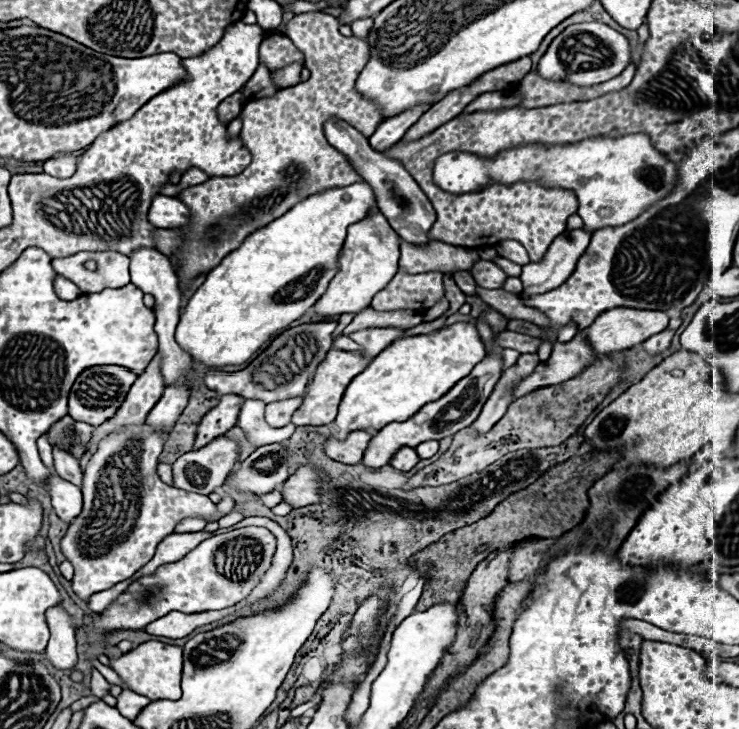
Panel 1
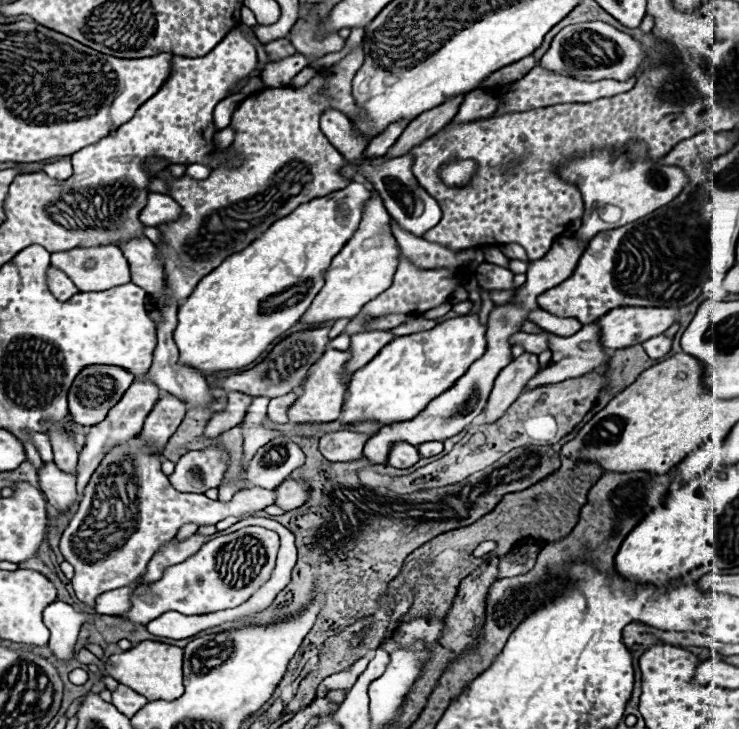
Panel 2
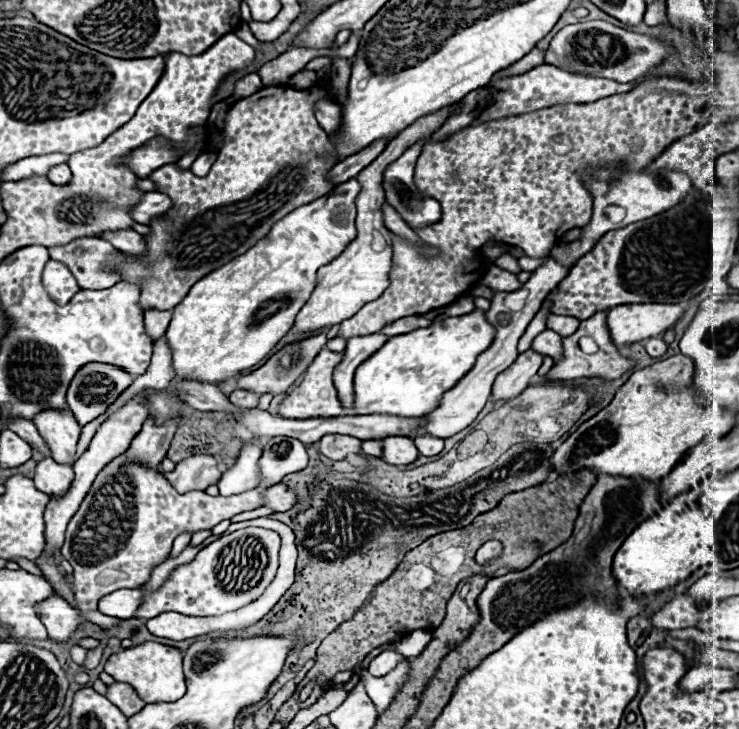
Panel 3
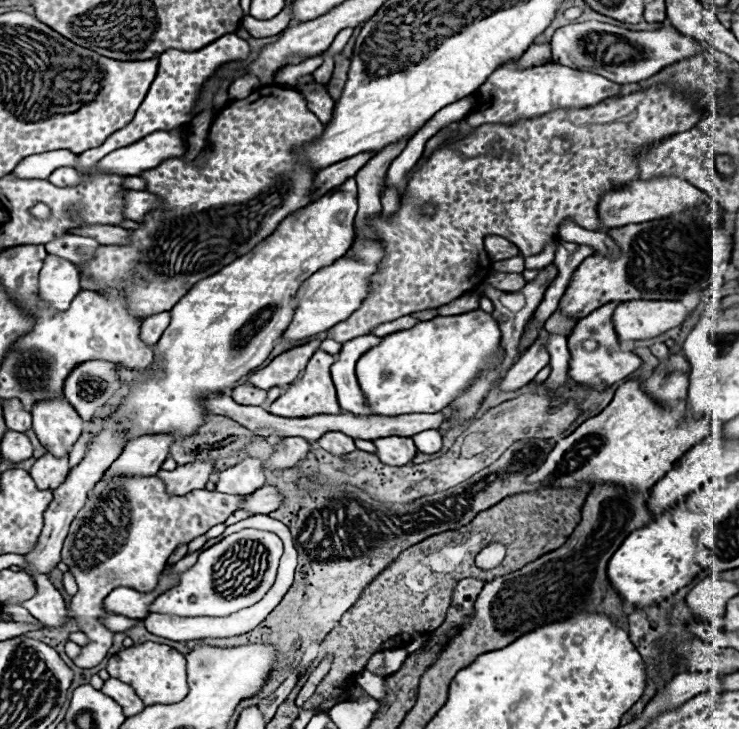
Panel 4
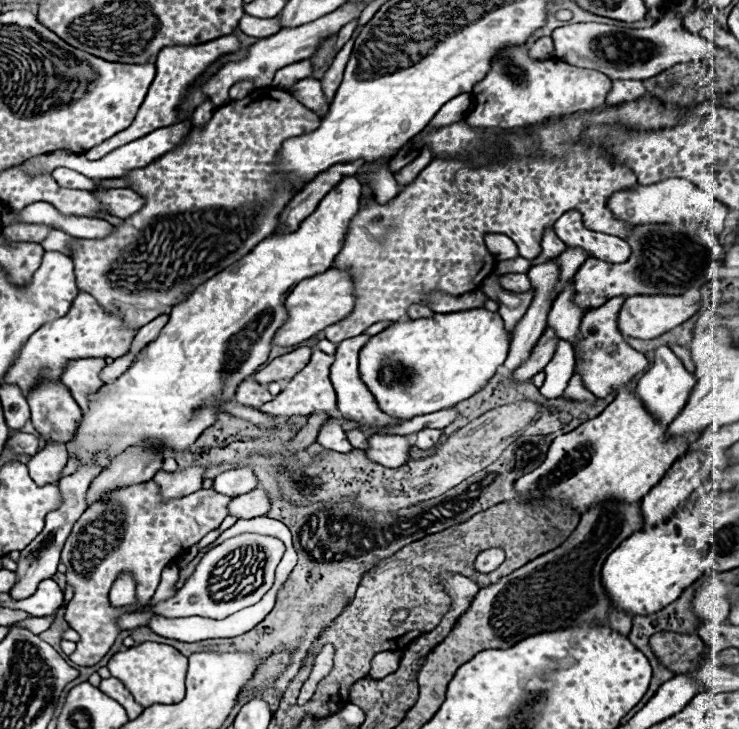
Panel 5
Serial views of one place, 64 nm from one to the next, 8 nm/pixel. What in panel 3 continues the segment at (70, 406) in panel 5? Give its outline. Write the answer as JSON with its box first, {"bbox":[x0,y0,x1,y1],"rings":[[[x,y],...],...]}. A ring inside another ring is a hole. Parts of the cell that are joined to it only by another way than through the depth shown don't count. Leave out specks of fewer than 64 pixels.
{"bbox":[34,410,80,466],"rings":[[[46,410],[34,418],[38,432],[44,436],[46,444],[52,450],[52,458],[60,464],[72,466],[76,444],[80,438],[80,424],[72,416],[70,410]]]}

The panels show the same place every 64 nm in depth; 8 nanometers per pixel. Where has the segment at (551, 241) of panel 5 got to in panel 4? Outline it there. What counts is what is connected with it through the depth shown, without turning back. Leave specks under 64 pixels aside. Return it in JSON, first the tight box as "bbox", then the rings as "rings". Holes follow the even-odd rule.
{"bbox":[524,240,558,270],"rings":[[[552,240],[552,242],[548,242],[548,246],[544,248],[544,252],[540,252],[540,254],[536,254],[536,256],[530,256],[528,260],[524,260],[524,262],[526,262],[526,268],[528,268],[528,270],[532,270],[532,268],[544,268],[544,266],[552,264],[556,246],[558,246],[558,240]]]}

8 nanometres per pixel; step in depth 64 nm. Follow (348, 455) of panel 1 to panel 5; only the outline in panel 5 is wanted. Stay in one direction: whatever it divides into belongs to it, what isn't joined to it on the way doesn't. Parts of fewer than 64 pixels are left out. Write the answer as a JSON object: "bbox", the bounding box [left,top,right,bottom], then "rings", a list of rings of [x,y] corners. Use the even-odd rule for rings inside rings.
{"bbox":[318,422,352,452],"rings":[[[338,422],[326,424],[320,432],[318,432],[318,440],[320,446],[324,446],[326,450],[334,450],[334,452],[350,452],[352,444],[346,438],[346,432],[342,430],[342,426]]]}

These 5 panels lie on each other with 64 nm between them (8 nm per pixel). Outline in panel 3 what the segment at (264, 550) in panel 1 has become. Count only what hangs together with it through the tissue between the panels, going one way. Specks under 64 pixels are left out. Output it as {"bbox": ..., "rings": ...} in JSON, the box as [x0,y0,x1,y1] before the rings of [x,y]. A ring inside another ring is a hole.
{"bbox":[136,528,280,620],"rings":[[[244,528],[244,530],[238,530],[238,532],[232,532],[228,536],[220,536],[216,542],[208,544],[206,548],[202,548],[196,558],[188,564],[182,564],[178,566],[170,578],[156,590],[156,592],[148,592],[136,612],[136,618],[140,620],[150,620],[162,612],[178,612],[178,614],[184,614],[184,616],[214,616],[214,614],[224,614],[224,612],[230,612],[230,610],[238,610],[246,604],[250,604],[252,600],[256,600],[264,588],[274,580],[274,574],[276,574],[276,568],[278,568],[278,550],[280,550],[280,536],[274,532],[274,530],[266,530],[266,528]],[[238,538],[258,538],[258,542],[266,548],[268,552],[268,564],[264,568],[264,574],[262,574],[262,580],[246,590],[246,592],[226,592],[222,582],[216,578],[216,564],[218,564],[218,556],[222,552],[224,546],[228,546],[230,542],[238,540]]]}

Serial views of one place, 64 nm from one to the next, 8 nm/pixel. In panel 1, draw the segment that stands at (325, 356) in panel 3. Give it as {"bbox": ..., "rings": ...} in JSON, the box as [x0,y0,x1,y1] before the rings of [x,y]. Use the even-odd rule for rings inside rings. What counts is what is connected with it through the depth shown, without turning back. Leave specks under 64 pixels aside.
{"bbox":[292,350,372,426],"rings":[[[330,350],[326,360],[318,366],[312,382],[306,388],[304,394],[304,402],[302,406],[294,412],[292,422],[296,426],[322,426],[322,424],[330,424],[334,422],[336,414],[338,414],[338,404],[344,396],[346,386],[352,382],[352,376],[360,374],[360,370],[364,370],[368,366],[372,358],[366,358],[360,352],[346,352],[346,350]]]}

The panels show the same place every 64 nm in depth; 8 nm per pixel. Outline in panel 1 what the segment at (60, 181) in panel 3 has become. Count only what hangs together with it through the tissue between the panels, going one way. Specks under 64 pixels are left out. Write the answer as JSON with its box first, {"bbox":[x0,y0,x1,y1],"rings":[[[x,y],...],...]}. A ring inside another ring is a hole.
{"bbox":[44,154,78,178],"rings":[[[68,154],[68,156],[60,156],[60,158],[50,158],[44,162],[44,172],[56,178],[68,178],[76,172],[78,166],[78,156]]]}

